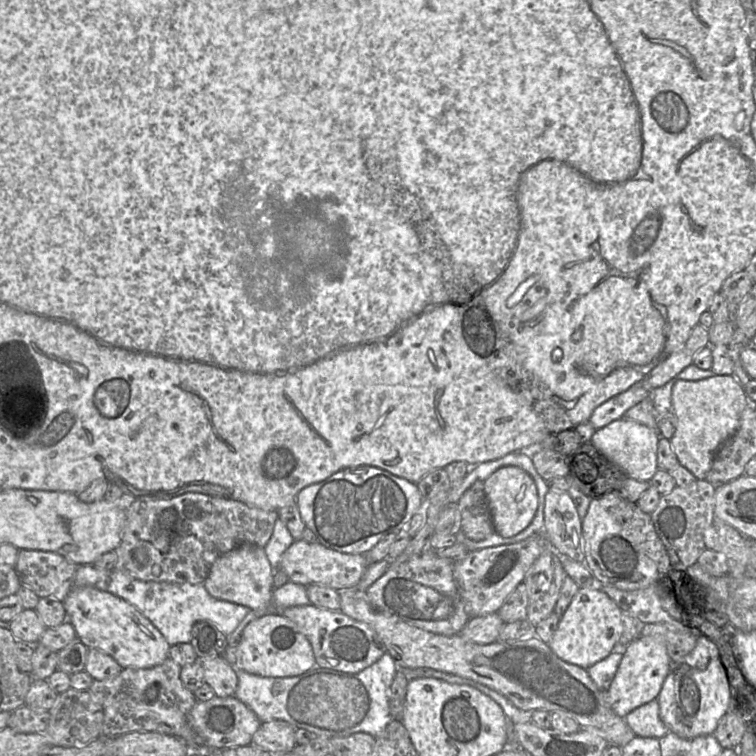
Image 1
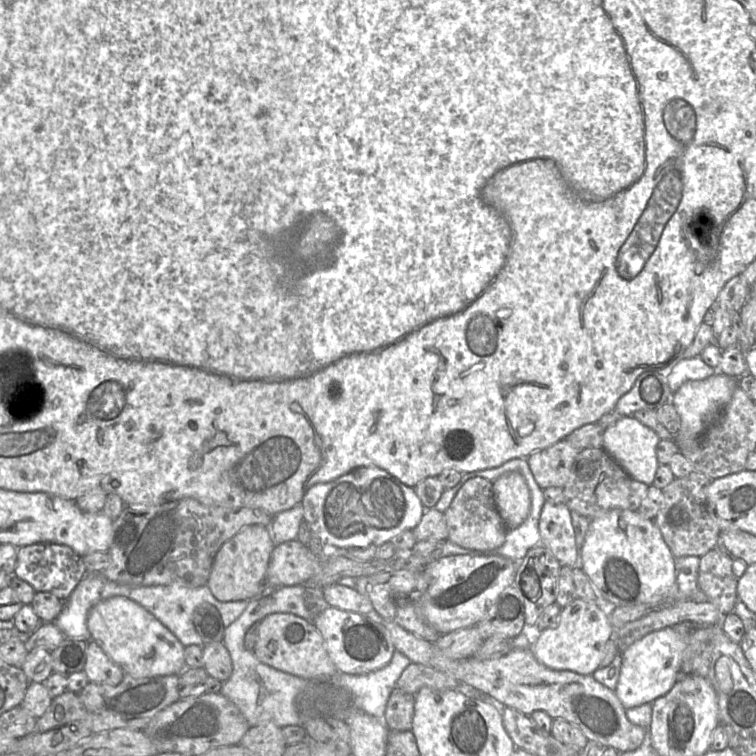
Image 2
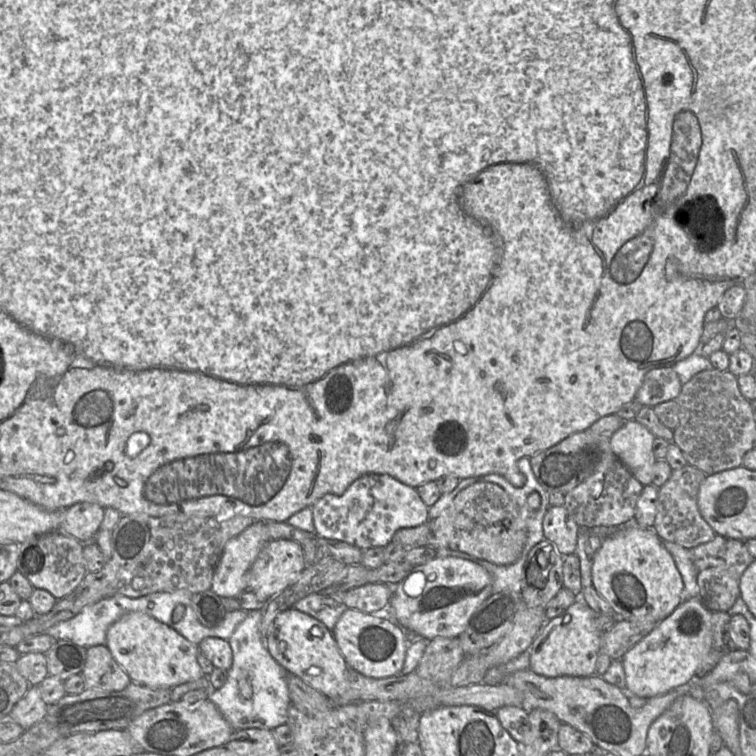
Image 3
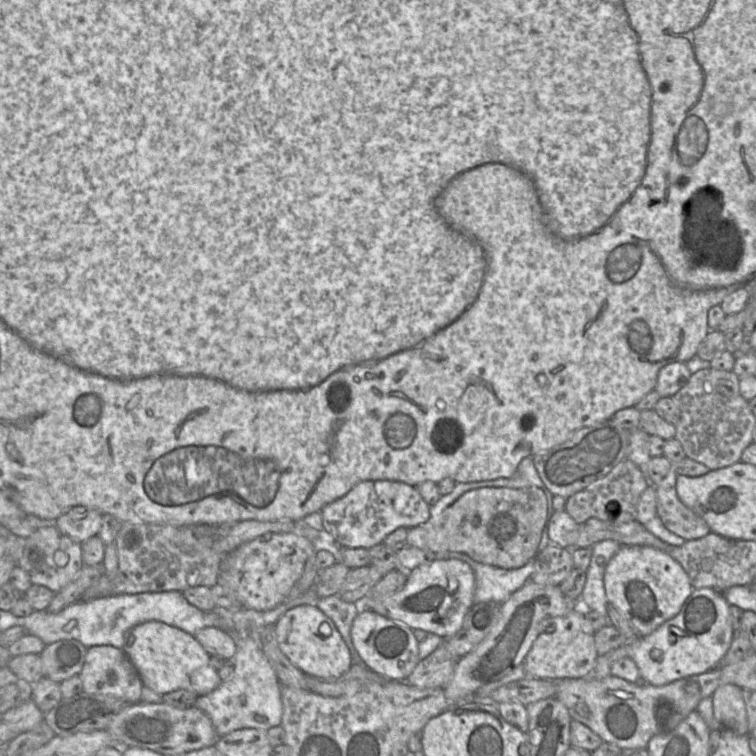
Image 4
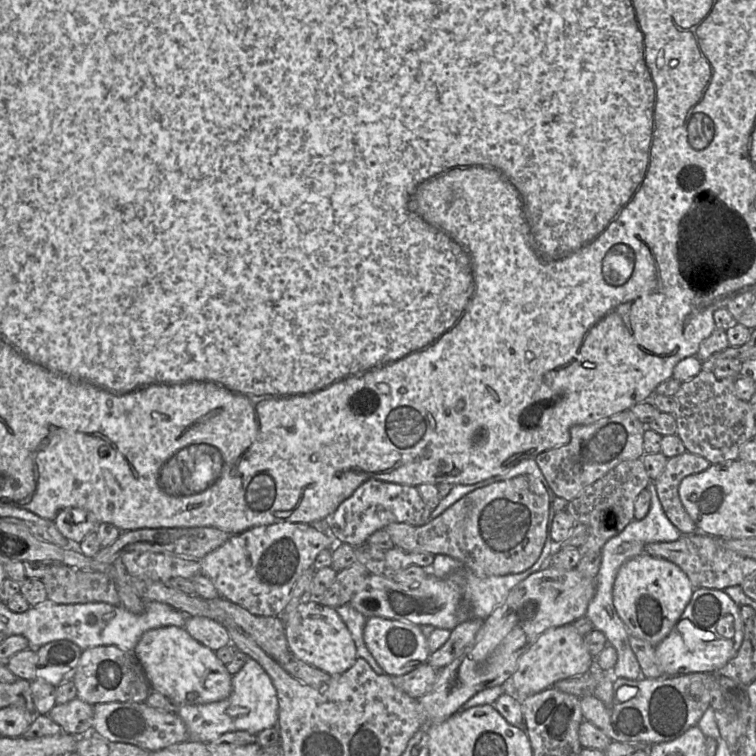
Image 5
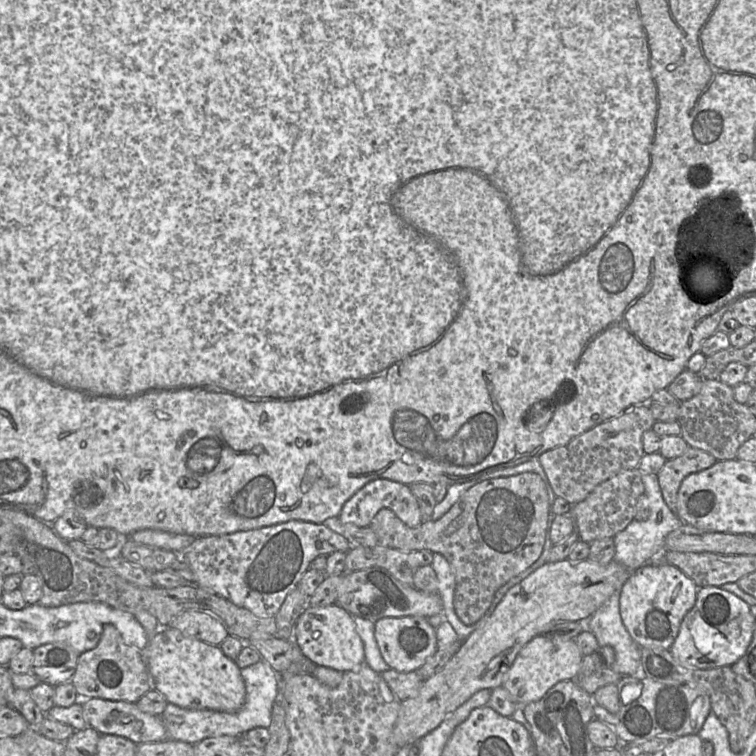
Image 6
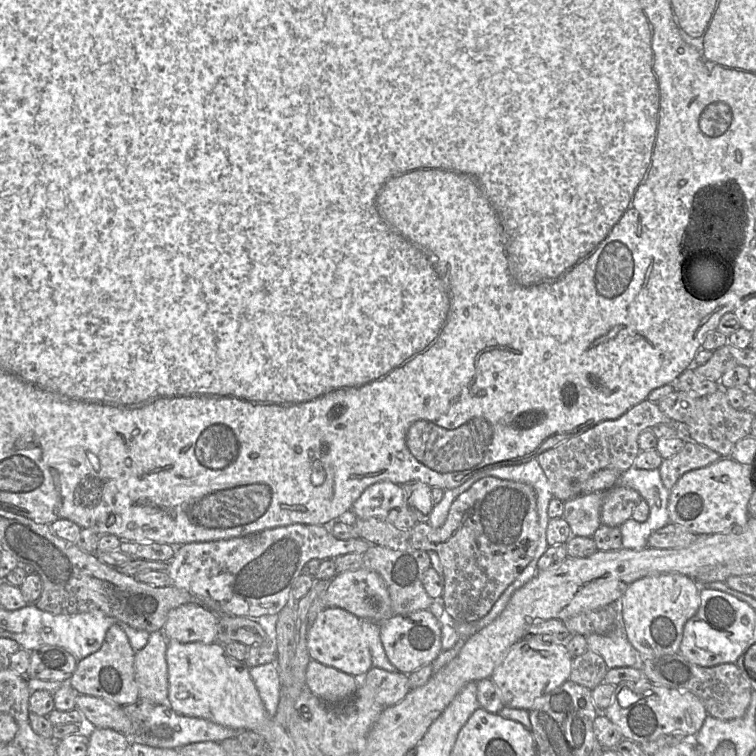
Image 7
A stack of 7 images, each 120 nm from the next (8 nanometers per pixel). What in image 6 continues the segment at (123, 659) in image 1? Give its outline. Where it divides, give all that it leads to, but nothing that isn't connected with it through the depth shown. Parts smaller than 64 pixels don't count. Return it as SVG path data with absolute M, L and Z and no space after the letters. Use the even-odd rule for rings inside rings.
M163 627L141 651L143 651L143 657L146 659L146 665L152 677L152 687L164 695L168 703L185 709L209 709L223 712L236 712L245 703L246 689L240 668L235 661L226 657L217 645L189 637L178 629Z

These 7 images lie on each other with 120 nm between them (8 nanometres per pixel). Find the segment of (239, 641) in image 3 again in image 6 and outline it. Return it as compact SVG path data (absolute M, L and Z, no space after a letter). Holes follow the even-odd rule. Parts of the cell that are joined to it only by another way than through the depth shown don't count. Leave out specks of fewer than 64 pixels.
M260 660L246 668L240 669L245 683L246 699L243 706L236 712L223 712L209 709L185 709L168 703L162 713L161 720L166 729L166 738L190 744L212 737L239 736L243 737L249 730L263 727L269 728L273 703L278 692L278 673L265 660Z

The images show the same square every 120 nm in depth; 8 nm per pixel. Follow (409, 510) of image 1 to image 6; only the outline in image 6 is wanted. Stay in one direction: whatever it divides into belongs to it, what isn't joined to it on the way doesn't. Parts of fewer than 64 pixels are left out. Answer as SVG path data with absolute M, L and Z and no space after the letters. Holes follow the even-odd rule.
M377 479L365 484L355 492L343 505L337 516L343 524L354 524L357 527L368 527L381 509L390 509L408 527L417 527L423 522L418 502L409 485L387 479Z

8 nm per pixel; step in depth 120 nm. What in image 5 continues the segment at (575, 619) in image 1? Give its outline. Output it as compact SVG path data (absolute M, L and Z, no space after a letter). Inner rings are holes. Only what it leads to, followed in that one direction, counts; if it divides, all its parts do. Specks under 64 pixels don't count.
M572 624L554 627L542 633L535 643L524 652L517 662L513 675L507 679L507 693L513 693L519 700L539 693L555 682L587 672L595 664L595 658L587 650L583 636Z

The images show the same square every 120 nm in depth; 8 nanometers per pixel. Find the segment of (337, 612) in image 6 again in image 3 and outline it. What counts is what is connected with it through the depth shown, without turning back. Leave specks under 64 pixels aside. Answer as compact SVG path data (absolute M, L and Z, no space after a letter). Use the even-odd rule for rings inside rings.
M291 607L280 612L269 627L266 649L287 672L325 695L334 705L340 705L347 690L348 666L330 631L322 622Z

